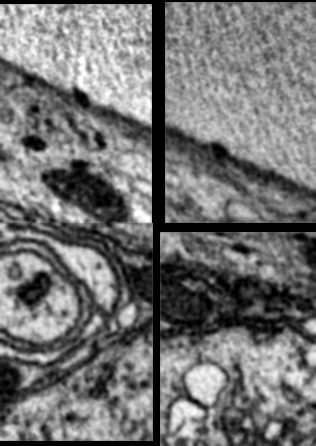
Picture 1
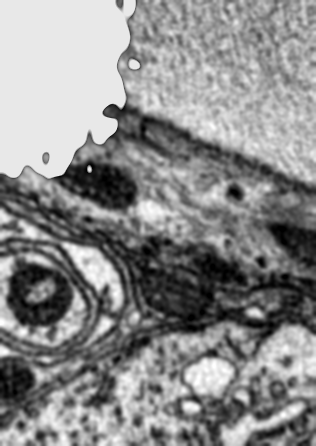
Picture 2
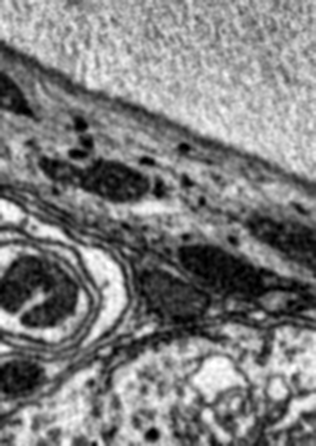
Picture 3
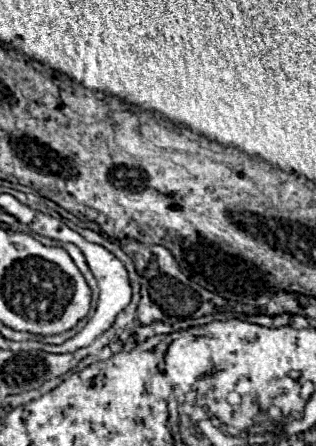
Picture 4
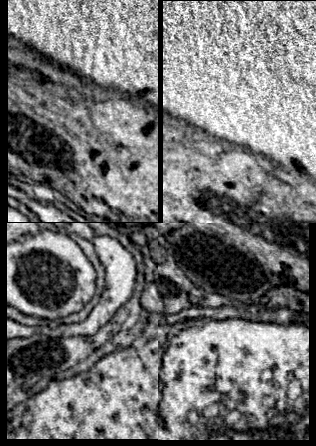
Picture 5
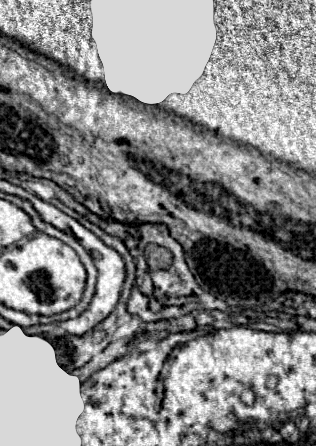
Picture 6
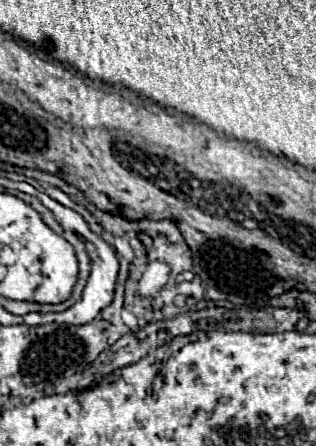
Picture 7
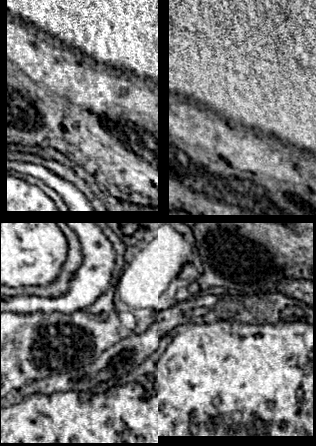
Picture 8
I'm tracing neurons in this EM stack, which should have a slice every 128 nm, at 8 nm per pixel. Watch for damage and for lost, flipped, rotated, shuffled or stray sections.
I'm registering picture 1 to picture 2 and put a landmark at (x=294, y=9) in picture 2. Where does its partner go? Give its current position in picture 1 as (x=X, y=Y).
(x=300, y=11)

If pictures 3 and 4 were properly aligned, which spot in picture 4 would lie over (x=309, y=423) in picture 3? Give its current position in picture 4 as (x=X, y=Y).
(x=309, y=423)

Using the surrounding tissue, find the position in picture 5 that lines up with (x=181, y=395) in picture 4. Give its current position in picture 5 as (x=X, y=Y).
(x=174, y=389)

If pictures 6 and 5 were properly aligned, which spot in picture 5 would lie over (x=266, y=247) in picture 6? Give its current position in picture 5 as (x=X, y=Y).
(x=259, y=241)

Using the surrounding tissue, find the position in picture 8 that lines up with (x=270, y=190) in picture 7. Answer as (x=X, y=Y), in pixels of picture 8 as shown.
(x=280, y=181)

